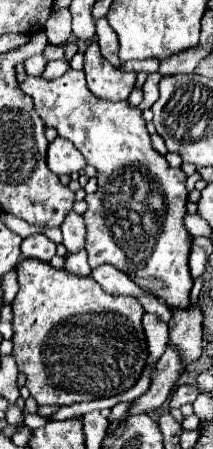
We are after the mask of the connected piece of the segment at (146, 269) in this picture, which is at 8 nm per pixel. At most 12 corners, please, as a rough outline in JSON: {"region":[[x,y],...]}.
{"region":[[83,71],[19,87],[97,169],[89,265],[187,307],[187,175]]}

